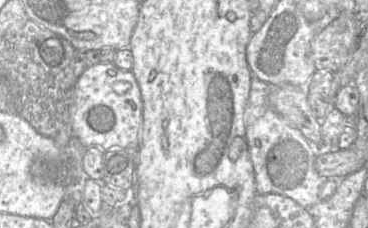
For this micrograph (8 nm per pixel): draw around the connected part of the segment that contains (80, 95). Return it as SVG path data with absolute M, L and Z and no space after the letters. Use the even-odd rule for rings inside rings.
M98 63L87 67L77 79L73 103L72 134L87 148L97 146L108 150L111 147L139 147L143 130L142 93L131 70L122 70L114 63Z

